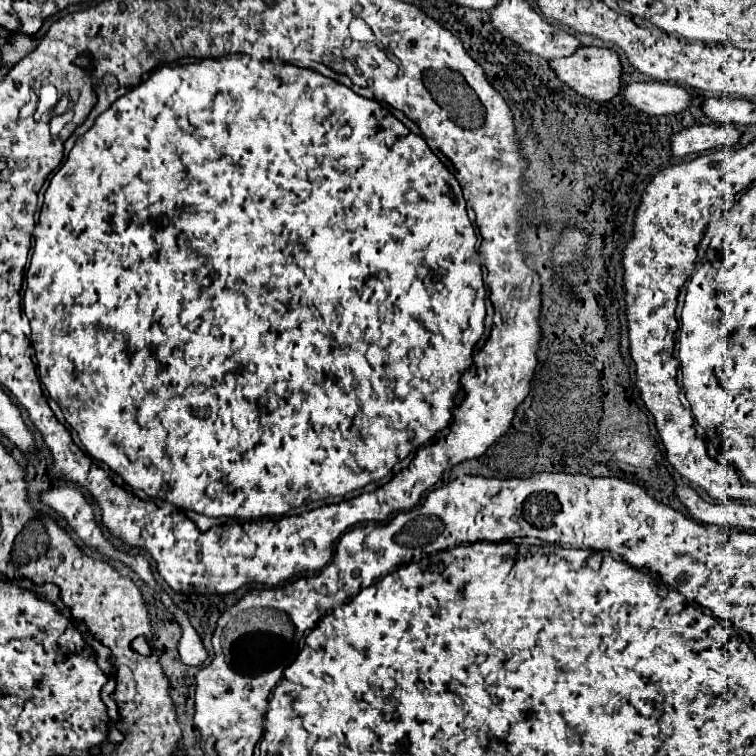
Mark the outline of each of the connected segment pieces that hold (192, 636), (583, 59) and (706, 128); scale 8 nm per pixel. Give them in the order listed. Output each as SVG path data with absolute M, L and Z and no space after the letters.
M158 590L158 592L160 592L160 596L162 596L164 606L176 616L178 624L182 626L182 638L180 638L180 644L178 644L180 660L182 660L184 664L188 664L188 666L194 666L194 664L198 666L198 664L202 664L202 662L208 658L208 654L206 654L204 646L202 646L200 636L198 636L196 630L192 628L192 624L190 624L190 620L188 620L188 614L182 612L182 610L170 600L170 596L168 596L166 592L162 592L162 590Z
M582 46L576 50L576 54L568 58L556 58L552 60L552 70L556 70L556 76L574 88L580 96L586 96L590 100L612 100L622 86L622 66L618 60L618 54L608 48L594 48L594 46Z
M700 124L680 130L672 136L672 154L686 156L686 154L700 154L706 150L716 148L732 148L738 144L740 132L732 124Z

